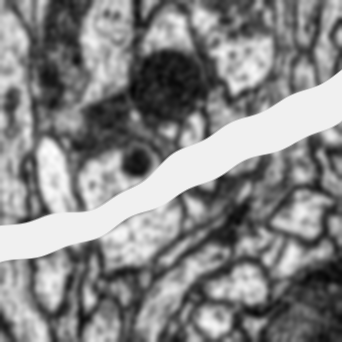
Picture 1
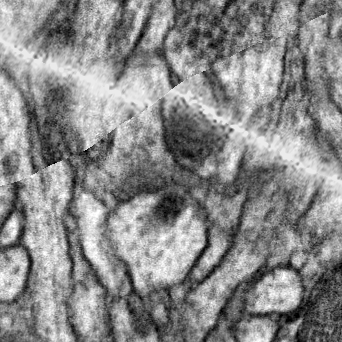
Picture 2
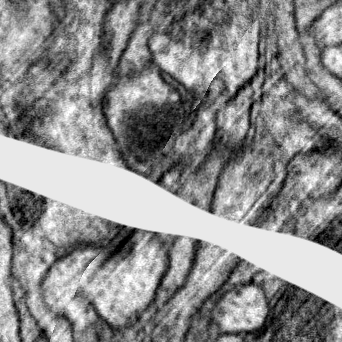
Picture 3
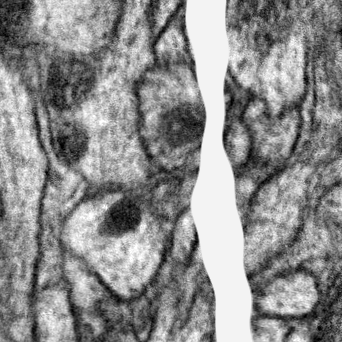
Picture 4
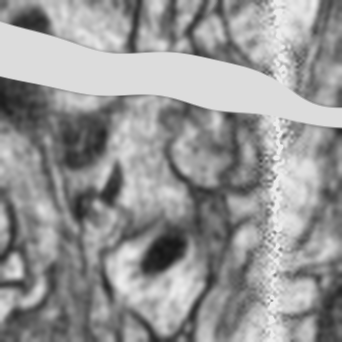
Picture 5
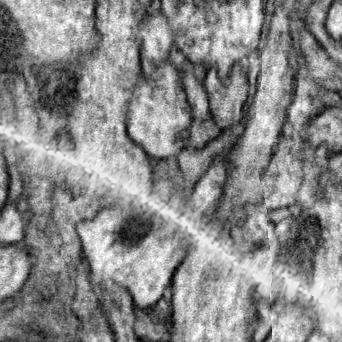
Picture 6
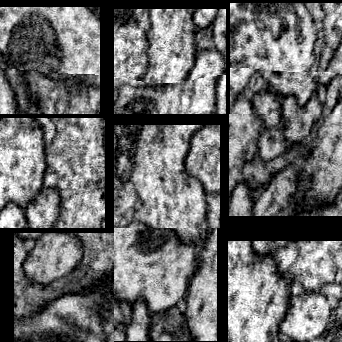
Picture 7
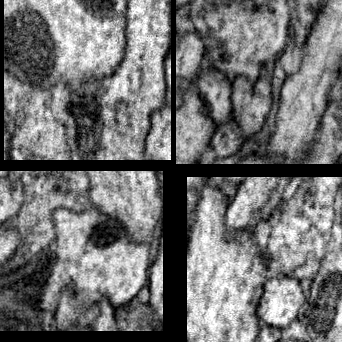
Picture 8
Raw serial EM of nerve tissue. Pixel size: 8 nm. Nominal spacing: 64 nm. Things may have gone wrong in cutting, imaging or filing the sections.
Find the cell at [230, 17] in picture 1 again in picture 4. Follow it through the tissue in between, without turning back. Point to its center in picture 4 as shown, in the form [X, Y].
[249, 18]

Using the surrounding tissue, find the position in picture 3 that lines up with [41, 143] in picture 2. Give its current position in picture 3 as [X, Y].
[4, 192]

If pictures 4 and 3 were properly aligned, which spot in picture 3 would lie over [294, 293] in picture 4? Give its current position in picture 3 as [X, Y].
[247, 308]

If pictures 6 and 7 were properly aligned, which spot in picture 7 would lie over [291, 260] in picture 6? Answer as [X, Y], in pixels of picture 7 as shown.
[339, 334]

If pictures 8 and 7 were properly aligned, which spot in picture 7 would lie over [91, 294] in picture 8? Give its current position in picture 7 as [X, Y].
[129, 300]

